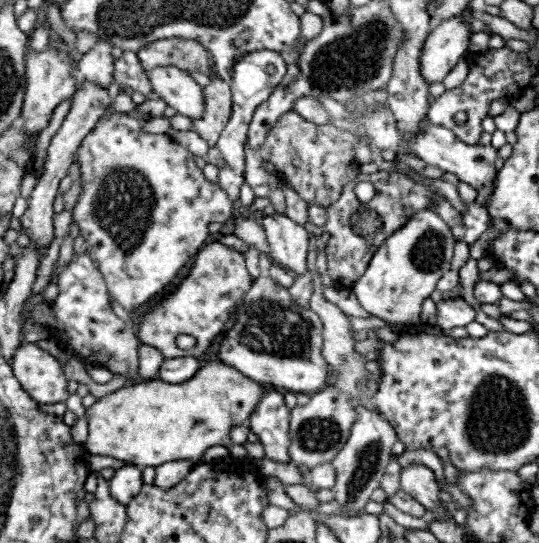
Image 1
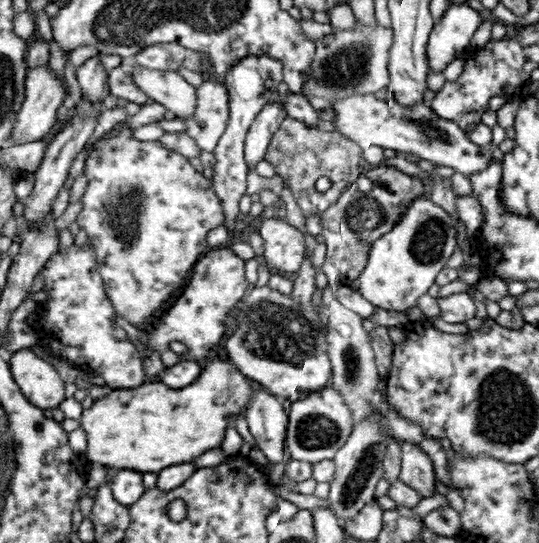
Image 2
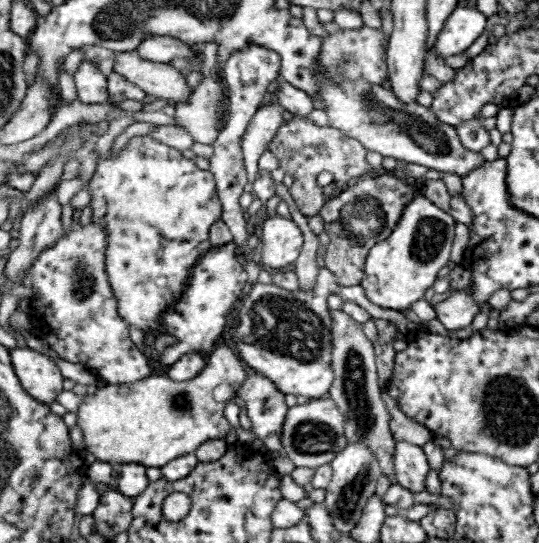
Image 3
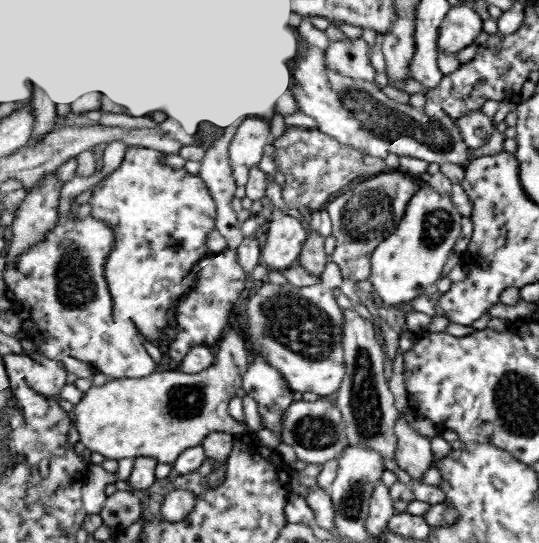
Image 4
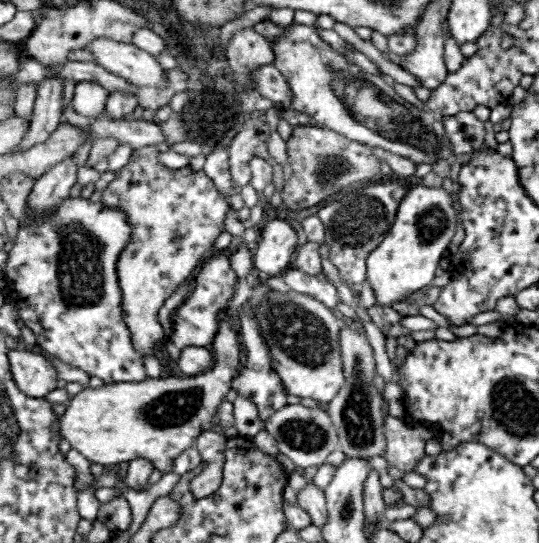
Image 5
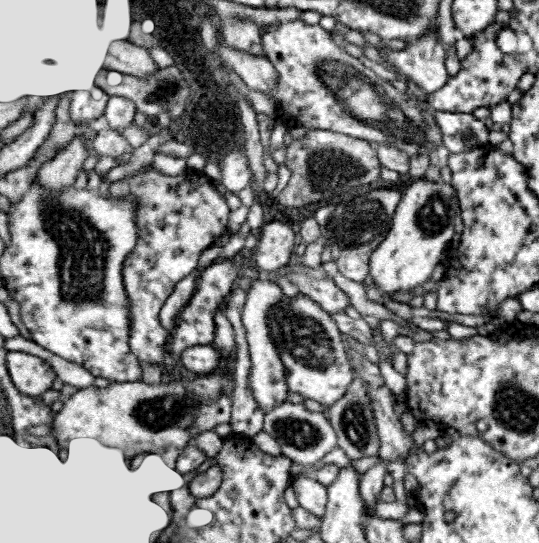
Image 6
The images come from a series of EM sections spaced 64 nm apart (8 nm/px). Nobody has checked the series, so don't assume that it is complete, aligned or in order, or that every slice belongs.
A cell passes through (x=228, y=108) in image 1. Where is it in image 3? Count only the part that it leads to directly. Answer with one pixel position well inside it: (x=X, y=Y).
(x=205, y=117)

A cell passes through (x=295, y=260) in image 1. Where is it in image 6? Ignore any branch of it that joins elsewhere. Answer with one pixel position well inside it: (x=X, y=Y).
(x=275, y=243)

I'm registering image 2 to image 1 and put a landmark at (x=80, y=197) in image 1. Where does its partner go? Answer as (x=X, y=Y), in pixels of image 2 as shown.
(x=79, y=202)

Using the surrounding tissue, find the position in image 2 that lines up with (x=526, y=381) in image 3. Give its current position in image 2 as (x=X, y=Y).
(x=527, y=376)

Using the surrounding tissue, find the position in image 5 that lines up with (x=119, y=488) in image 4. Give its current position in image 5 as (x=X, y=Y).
(x=113, y=492)

